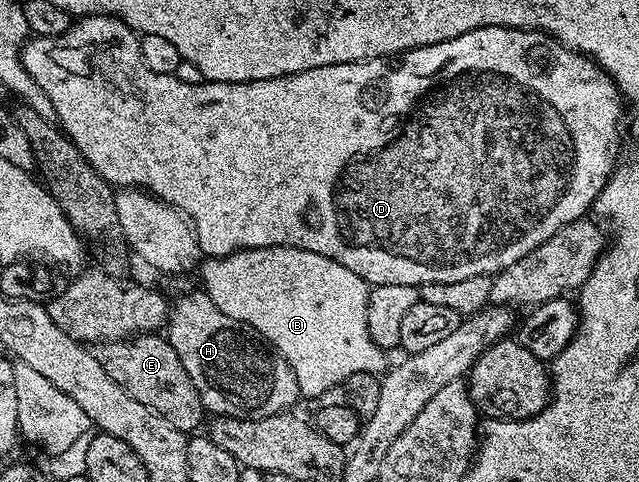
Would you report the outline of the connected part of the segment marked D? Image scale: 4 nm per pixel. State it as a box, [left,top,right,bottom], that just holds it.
[21,16,623,286]

